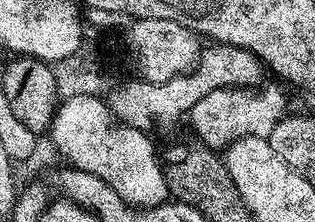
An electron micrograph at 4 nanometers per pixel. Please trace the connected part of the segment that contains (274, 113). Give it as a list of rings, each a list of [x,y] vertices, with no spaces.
[[[261,85],[259,88],[246,86],[223,86],[209,95],[202,96],[194,104],[190,120],[197,139],[214,151],[220,152],[232,142],[243,138],[268,138],[278,124],[289,113],[288,98],[284,95],[285,87]]]

